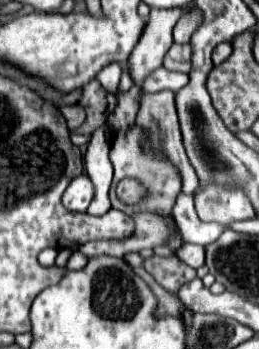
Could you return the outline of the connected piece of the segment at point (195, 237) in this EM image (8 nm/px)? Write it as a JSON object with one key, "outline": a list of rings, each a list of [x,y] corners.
{"outline":[[[180,195],[172,209],[172,217],[178,223],[186,243],[208,247],[224,231],[224,227],[218,223],[204,223],[198,219],[194,211],[194,195]]]}

